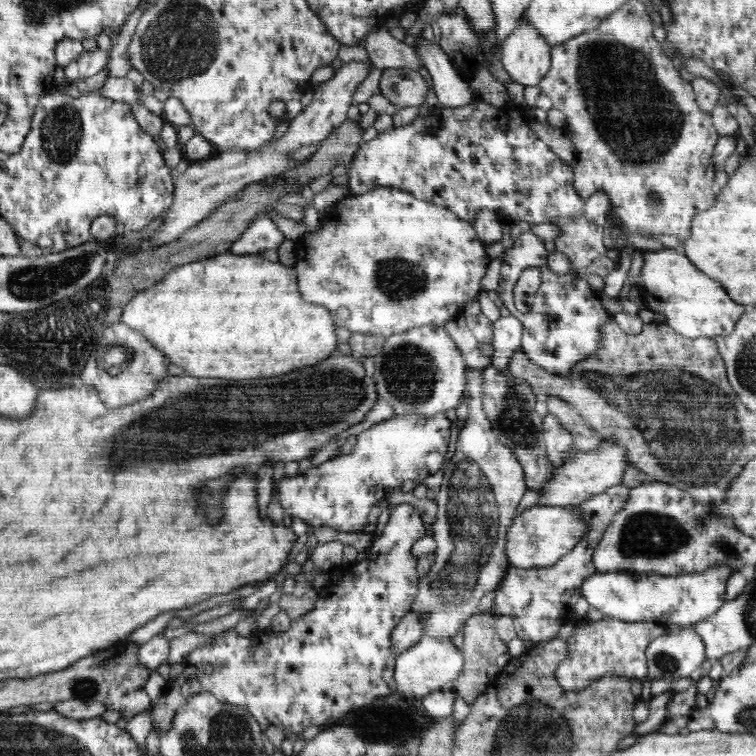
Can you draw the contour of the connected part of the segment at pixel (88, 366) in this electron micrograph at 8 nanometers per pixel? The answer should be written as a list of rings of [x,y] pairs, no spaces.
[[[119,320],[104,329],[103,338],[97,345],[82,369],[82,385],[96,388],[100,400],[108,408],[120,408],[151,396],[157,385],[168,375],[168,363],[164,353],[156,349],[144,335],[132,330]]]

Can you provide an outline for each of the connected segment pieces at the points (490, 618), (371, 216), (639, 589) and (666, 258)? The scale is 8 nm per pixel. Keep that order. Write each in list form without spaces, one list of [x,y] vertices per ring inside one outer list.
[[[477,613],[472,615],[466,622],[463,630],[463,654],[464,665],[458,678],[454,681],[455,691],[458,693],[459,699],[464,699],[466,704],[473,704],[488,687],[490,683],[486,678],[488,666],[492,666],[496,659],[508,652],[506,644],[503,644],[498,636],[498,631],[495,627],[496,614]]]
[[[378,187],[364,192],[364,194],[347,196],[332,208],[328,208],[321,217],[321,231],[304,232],[303,237],[295,241],[295,254],[294,269],[296,269],[296,279],[300,286],[298,291],[302,293],[302,299],[328,308],[336,326],[344,326],[355,334],[382,335],[385,338],[392,334],[402,334],[402,332],[418,328],[418,326],[443,325],[447,320],[460,316],[463,306],[478,298],[482,290],[482,279],[493,260],[486,253],[485,246],[478,238],[476,229],[468,221],[454,214],[448,207],[420,200],[404,190],[388,187]]]
[[[712,566],[704,572],[680,574],[596,573],[584,579],[580,594],[589,606],[597,608],[604,617],[624,622],[655,622],[666,626],[677,624],[678,628],[692,626],[699,620],[711,617],[726,601],[727,578],[736,570]]]
[[[674,249],[646,251],[643,258],[640,280],[636,285],[641,291],[646,309],[656,314],[664,314],[665,323],[688,338],[714,338],[732,334],[735,322],[746,308],[736,304],[719,282],[706,276],[685,254],[678,254]]]

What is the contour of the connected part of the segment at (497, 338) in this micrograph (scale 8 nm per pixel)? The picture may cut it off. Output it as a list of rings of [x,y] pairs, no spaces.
[[[500,316],[493,322],[492,346],[494,353],[491,355],[491,364],[498,372],[509,370],[508,360],[512,352],[521,348],[522,323],[514,316]]]

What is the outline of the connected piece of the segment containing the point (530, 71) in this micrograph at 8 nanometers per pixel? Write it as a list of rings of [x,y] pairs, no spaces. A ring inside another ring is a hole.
[[[519,19],[512,34],[504,40],[501,50],[501,63],[504,70],[510,75],[511,80],[516,84],[524,87],[538,86],[551,66],[551,48],[544,41],[544,37],[539,34],[537,28],[531,26],[529,22]]]

